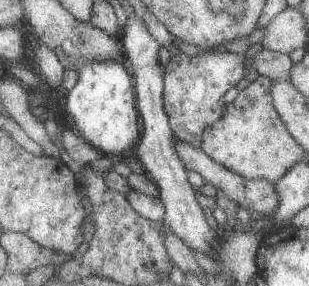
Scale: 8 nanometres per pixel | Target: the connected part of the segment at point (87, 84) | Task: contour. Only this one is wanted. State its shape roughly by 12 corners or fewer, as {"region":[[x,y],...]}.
{"region":[[94,61],[67,93],[75,129],[104,155],[143,139],[129,64]]}

